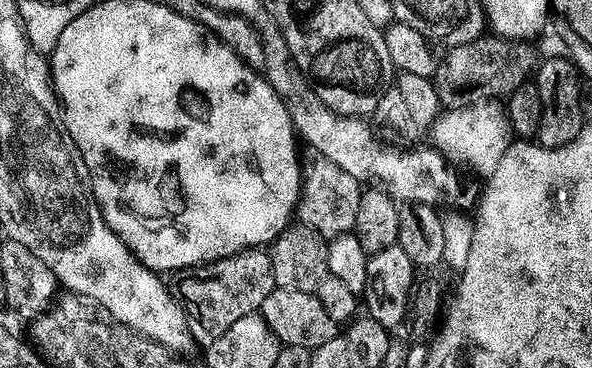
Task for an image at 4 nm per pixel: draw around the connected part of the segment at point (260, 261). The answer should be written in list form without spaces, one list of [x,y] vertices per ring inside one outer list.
[[[248,248],[227,258],[219,258],[216,262],[202,262],[200,266],[178,271],[174,278],[175,300],[187,313],[191,337],[203,348],[213,344],[213,340],[217,340],[229,324],[241,320],[241,316],[256,313],[265,296],[277,288],[270,253],[263,248]]]

